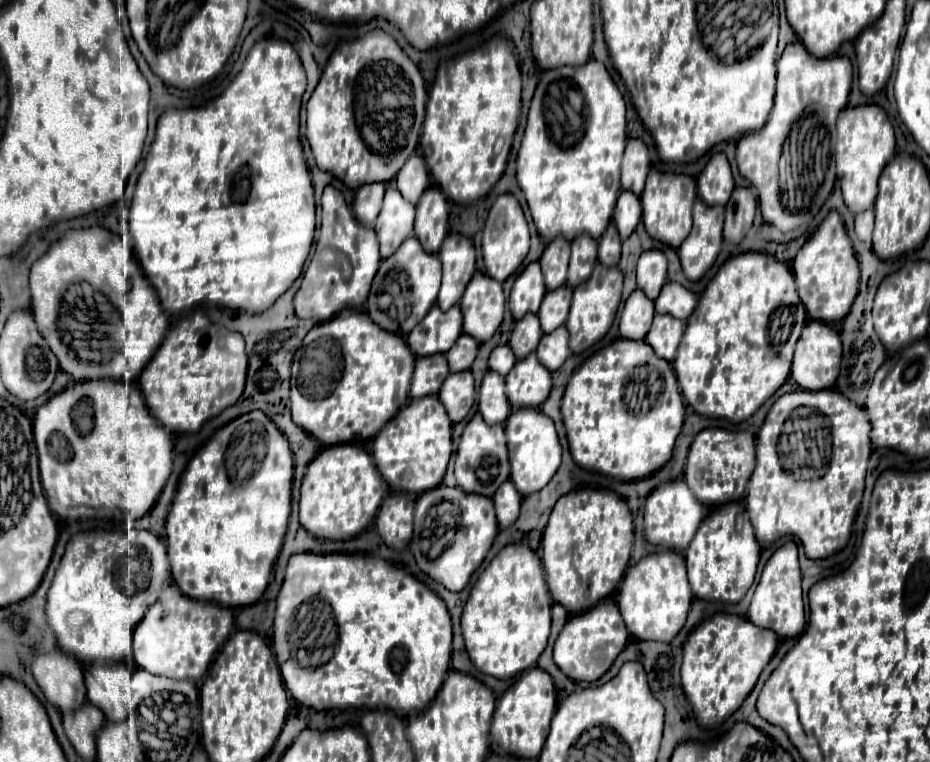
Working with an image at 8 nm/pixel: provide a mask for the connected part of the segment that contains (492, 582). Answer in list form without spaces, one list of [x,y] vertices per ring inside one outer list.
[[[507,545],[501,553],[487,565],[483,575],[471,589],[469,601],[463,609],[461,631],[465,639],[465,649],[473,665],[495,679],[511,679],[521,671],[535,667],[535,661],[547,647],[551,627],[551,597],[543,579],[543,567],[539,557],[527,545]]]

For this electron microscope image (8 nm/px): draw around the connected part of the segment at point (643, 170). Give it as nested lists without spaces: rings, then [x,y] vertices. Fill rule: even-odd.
[[[629,139],[621,167],[623,191],[631,191],[639,197],[643,193],[647,173],[649,173],[649,155],[645,143],[641,139]]]

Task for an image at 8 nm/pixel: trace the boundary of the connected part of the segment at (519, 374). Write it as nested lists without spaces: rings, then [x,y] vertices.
[[[535,353],[517,361],[505,381],[505,393],[513,409],[539,409],[553,387],[551,373],[547,373]]]

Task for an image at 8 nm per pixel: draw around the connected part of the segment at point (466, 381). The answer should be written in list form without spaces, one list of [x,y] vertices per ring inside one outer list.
[[[471,371],[451,373],[439,391],[439,401],[445,405],[451,423],[459,423],[471,411],[475,401],[475,387]]]

